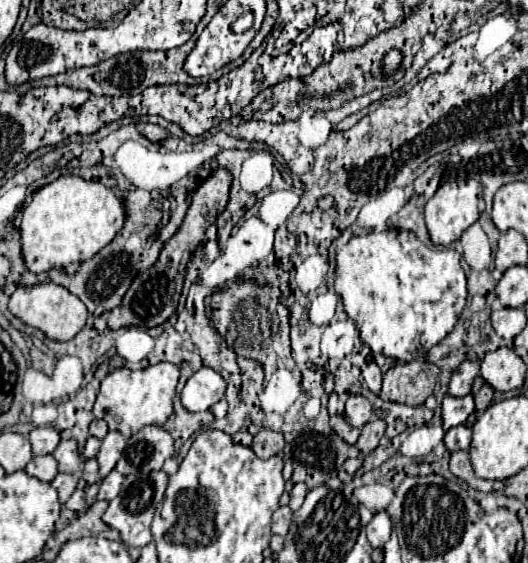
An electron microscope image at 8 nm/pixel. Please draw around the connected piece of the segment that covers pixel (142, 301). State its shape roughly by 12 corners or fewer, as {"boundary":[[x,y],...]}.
{"boundary":[[216,168],[180,230],[110,312],[112,330],[154,328],[178,308],[186,264],[224,212],[232,174]]}

